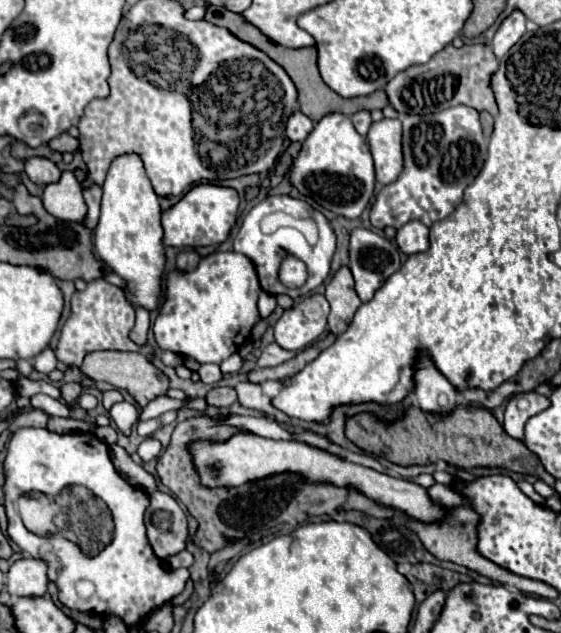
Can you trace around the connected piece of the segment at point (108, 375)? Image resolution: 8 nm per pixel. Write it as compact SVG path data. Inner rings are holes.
M99 350L99 352L89 352L85 358L83 358L83 364L81 364L81 374L85 374L87 378L91 380L103 380L103 382L109 382L113 384L115 388L123 388L127 390L133 400L139 404L139 406L145 406L149 400L153 400L155 396L161 396L167 392L167 386L169 386L169 378L159 372L151 360L139 352L109 352L109 350Z

